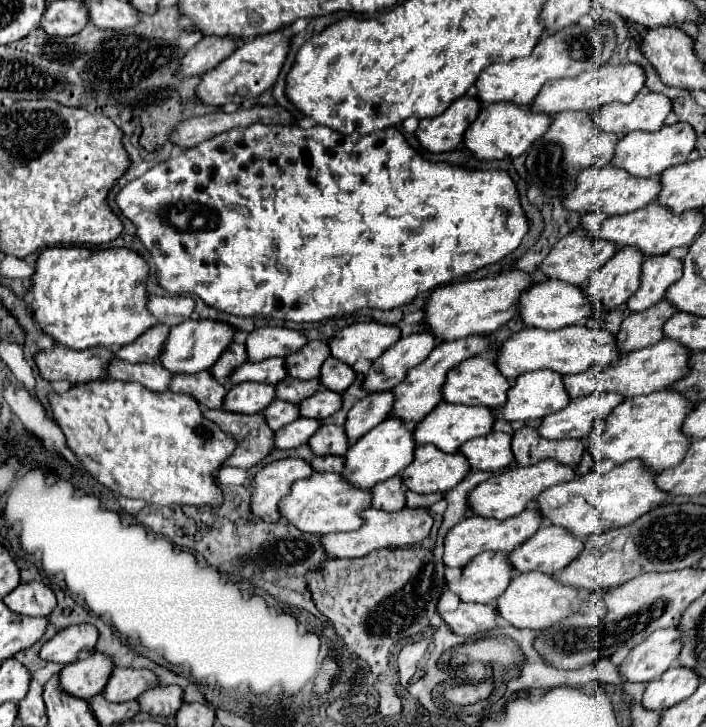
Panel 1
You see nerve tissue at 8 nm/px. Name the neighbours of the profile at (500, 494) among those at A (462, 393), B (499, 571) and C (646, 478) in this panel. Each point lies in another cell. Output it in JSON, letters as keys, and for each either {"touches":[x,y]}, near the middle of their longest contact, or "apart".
{"A":"apart","B":"apart","C":{"touches":[550,486]}}

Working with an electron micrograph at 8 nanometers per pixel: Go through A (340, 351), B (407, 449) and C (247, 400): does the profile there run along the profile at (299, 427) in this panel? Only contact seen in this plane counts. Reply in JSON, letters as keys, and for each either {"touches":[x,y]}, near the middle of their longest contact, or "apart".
{"A":"apart","B":"apart","C":"apart"}

